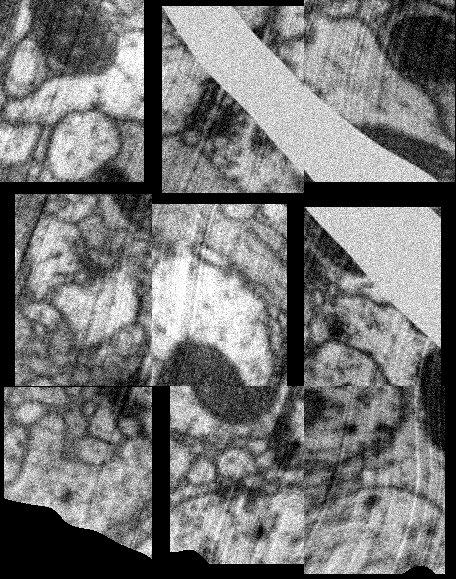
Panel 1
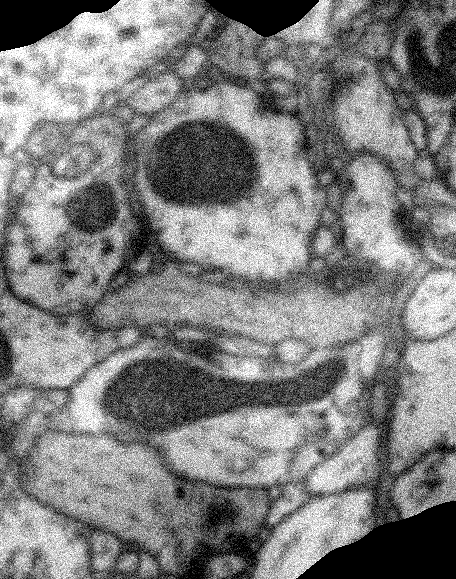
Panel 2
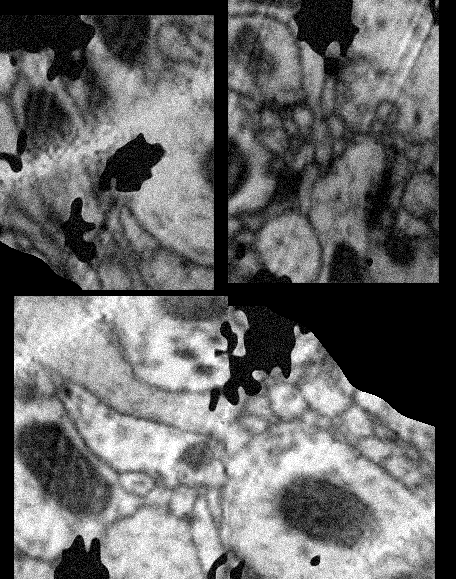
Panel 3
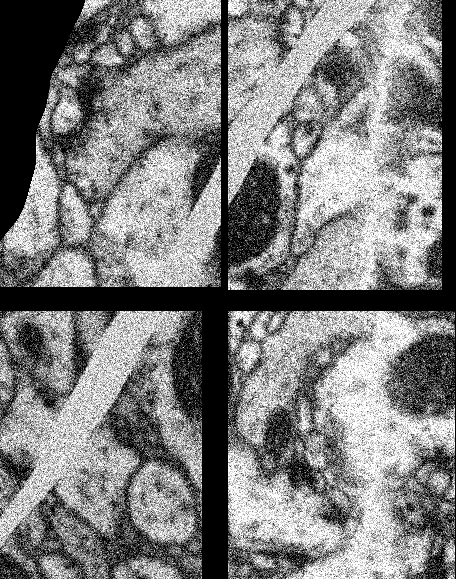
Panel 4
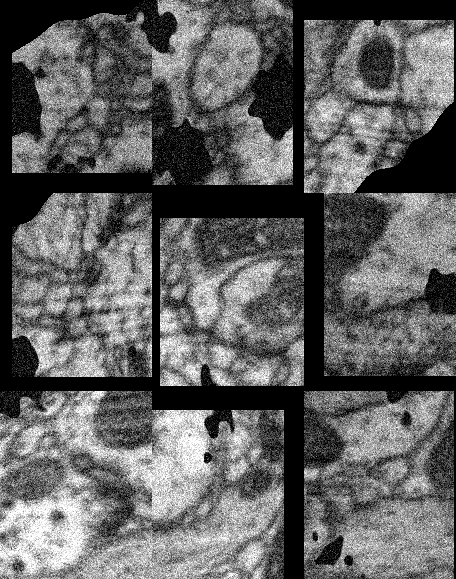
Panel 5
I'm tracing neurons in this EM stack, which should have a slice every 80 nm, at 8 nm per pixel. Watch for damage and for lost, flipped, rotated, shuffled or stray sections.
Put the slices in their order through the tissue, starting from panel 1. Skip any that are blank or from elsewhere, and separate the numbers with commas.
1, 2, 4, 5, 3

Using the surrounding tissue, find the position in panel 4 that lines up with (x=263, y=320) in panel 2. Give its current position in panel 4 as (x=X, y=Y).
(x=278, y=349)

